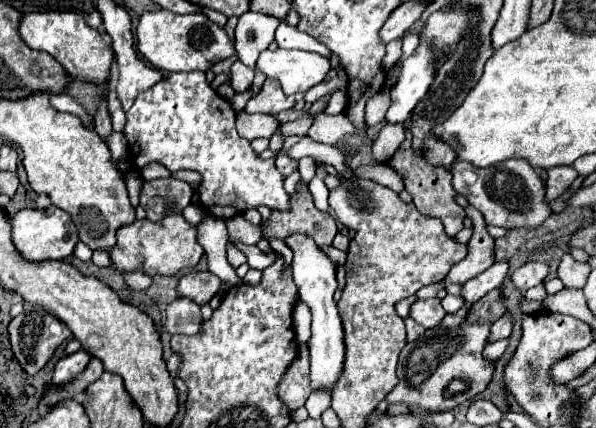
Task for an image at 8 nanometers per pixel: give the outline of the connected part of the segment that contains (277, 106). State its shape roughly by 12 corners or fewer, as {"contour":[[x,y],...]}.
{"contour":[[265,80],[261,92],[247,102],[249,114],[289,110],[303,94],[285,96],[275,80]]}

